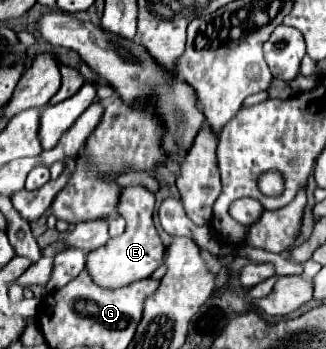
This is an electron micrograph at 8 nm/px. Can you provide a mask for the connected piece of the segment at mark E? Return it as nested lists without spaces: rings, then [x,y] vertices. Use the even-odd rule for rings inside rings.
[[[142,185],[122,187],[118,213],[126,219],[126,231],[120,237],[110,239],[106,245],[86,255],[86,271],[90,273],[96,285],[104,289],[124,287],[134,281],[150,277],[160,267],[162,257],[164,257],[164,245],[154,229],[152,211],[154,211],[154,193],[150,193]]]

